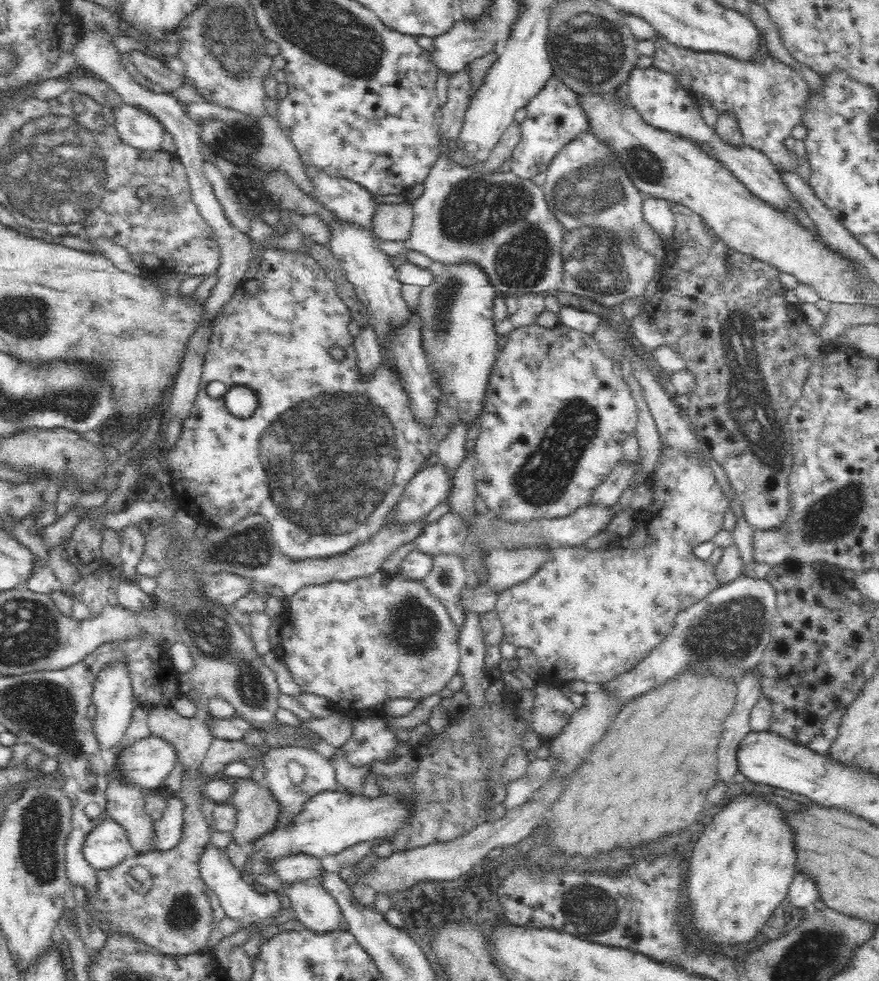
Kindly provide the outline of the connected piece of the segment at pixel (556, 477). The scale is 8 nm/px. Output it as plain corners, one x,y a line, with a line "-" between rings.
534,323
528,326
515,328
508,334
505,346
494,362
490,372
489,386
486,388
487,401
485,402
485,413
481,418
481,429
476,440
475,451
478,457
476,467
476,484
480,498
484,500
490,513
496,520
502,520
508,524
530,524
540,520
556,520
570,516
580,507
590,504
593,494
607,479
612,469
624,458
622,453
622,439
636,432
637,408
632,393
621,371
620,362
614,361
600,350
598,343
592,335
575,330
569,326
558,324
549,329

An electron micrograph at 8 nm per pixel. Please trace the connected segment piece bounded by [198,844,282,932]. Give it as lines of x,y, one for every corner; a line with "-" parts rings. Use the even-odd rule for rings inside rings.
207,844
200,850
198,864
201,879
217,894
221,907
225,910
227,916
239,921
242,927
255,924
254,932
262,925
274,924
271,917
277,915
282,909
278,894
247,884
241,877
241,871
238,871
232,865
226,851
222,851
222,848
218,848
218,846

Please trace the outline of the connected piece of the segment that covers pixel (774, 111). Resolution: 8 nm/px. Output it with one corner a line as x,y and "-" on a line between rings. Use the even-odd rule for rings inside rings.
756,26
756,29
758,29
759,42
755,47
755,54
750,59
740,59
720,51
696,51
678,47
670,43
666,36
662,36
655,30
654,45
656,52
652,56
653,66
675,75
684,83
684,87
687,87
688,91
705,94
718,107
718,111
732,111
740,122
740,130
743,132
745,144
763,151
776,167
795,170
798,157
794,161
794,157
792,157
794,152
786,149
784,140
791,136
790,134
792,134
792,129
795,126
801,124
801,117
804,113
804,98
806,98
806,91
809,86
795,67
788,65
782,59
778,59
776,55
772,55
772,51
768,47
766,33
759,26

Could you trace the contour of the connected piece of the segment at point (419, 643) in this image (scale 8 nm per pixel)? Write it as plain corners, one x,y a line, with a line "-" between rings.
383,571
375,572
372,575
360,576
348,580
330,580
322,585
303,584
291,598
286,600
286,605
290,606
288,618
289,640
282,643
281,657
286,661
288,669
292,672
295,682
301,686
304,692
313,695
329,698
333,702
342,702
342,706
355,706
355,708
376,708
381,707
384,702
395,698
408,698
416,700
420,696
439,693
447,686
450,679
459,672
459,632
460,624
451,617
448,609
437,599
434,599
428,590
425,590
423,583
416,579
405,579
404,577
388,575

